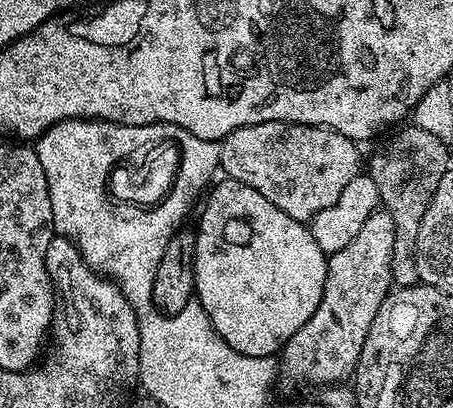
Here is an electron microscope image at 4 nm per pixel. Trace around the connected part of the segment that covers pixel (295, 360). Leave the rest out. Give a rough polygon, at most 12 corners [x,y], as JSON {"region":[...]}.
{"region":[[378,210],[325,265],[319,306],[279,353],[297,384],[354,375],[394,287]]}

